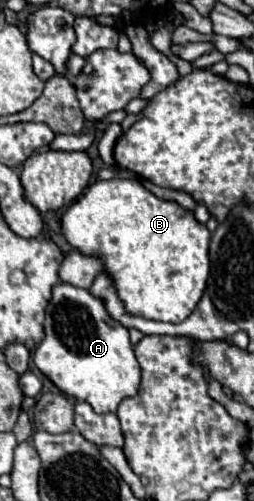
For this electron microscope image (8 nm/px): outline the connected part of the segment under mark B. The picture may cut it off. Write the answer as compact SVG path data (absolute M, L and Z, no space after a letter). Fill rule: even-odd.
M112 178L98 180L88 186L88 190L64 212L62 232L76 250L84 254L102 254L106 258L106 270L114 276L128 314L160 322L182 322L194 312L204 294L210 272L210 230L194 218L192 210L182 208L176 202L156 198L138 180Z

